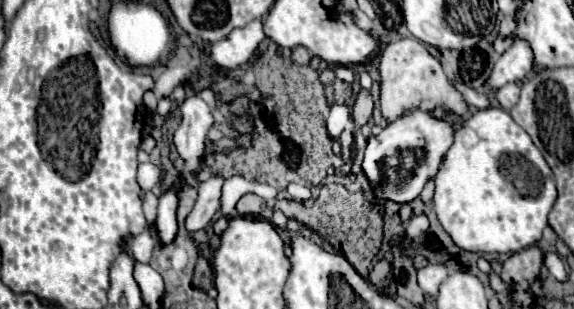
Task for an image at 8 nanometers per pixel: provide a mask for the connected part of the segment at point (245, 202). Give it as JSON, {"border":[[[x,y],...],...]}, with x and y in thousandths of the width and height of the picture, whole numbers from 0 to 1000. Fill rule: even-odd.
{"border":[[[429,628],[429,634],[422,634],[422,641],[415,647],[415,660],[411,660],[415,693],[418,693],[418,699],[439,693],[439,673],[446,667],[446,654],[456,654],[456,660],[460,660],[460,647],[456,647],[456,641],[449,641],[446,628]]]}

